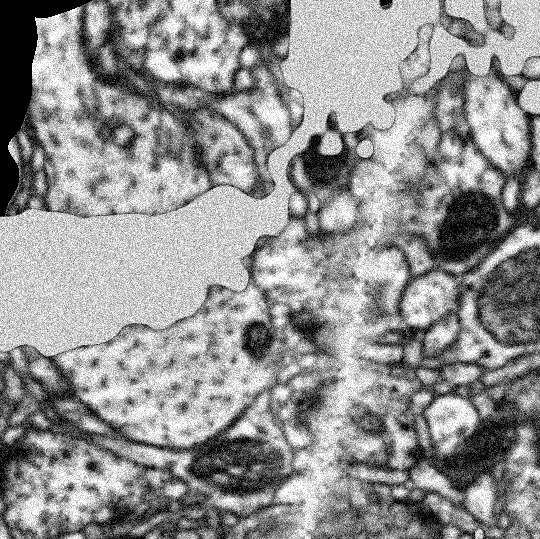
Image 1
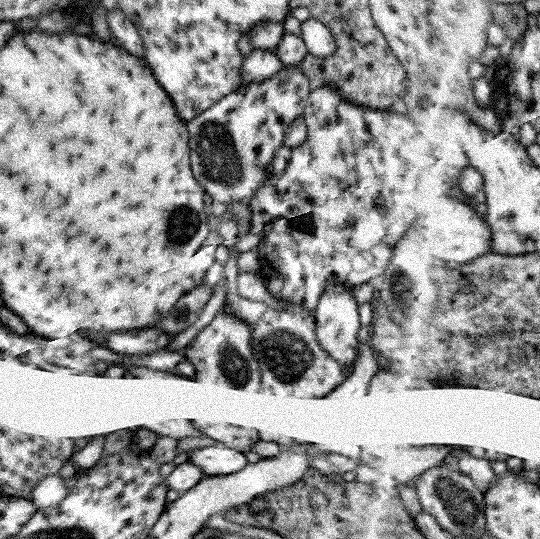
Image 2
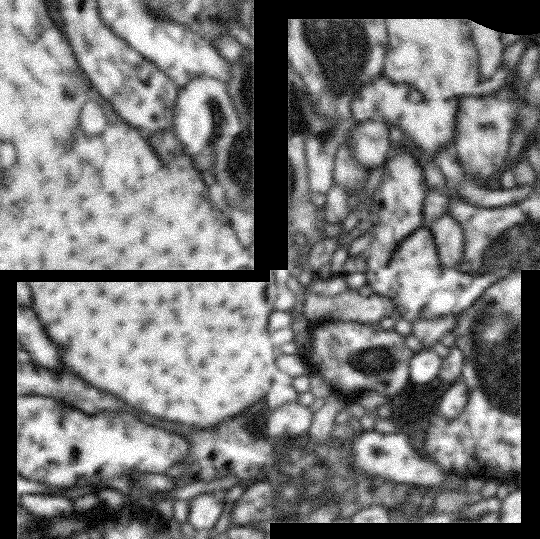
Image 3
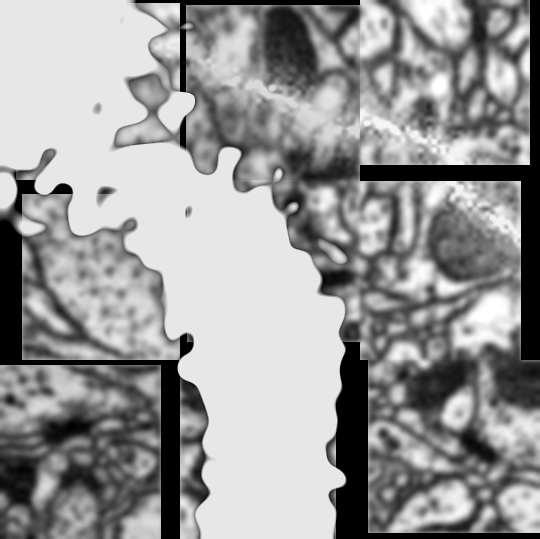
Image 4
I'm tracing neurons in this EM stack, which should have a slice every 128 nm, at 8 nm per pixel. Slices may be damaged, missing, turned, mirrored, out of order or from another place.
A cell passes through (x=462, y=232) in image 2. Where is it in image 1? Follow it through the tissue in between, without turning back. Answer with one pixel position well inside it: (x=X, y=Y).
(x=429, y=298)

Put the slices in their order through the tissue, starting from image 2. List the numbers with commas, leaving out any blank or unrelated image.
2, 1, 4, 3

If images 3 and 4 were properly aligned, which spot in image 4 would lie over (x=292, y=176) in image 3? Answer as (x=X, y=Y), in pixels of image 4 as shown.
(x=277, y=129)

